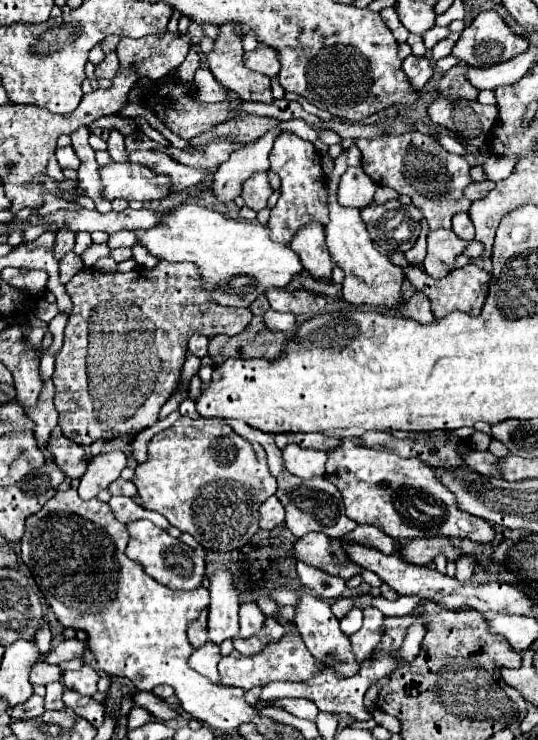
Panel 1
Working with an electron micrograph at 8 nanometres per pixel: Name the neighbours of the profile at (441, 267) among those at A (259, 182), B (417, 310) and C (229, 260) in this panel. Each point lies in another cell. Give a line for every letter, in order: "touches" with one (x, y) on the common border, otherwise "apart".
A: apart
B: apart
C: apart

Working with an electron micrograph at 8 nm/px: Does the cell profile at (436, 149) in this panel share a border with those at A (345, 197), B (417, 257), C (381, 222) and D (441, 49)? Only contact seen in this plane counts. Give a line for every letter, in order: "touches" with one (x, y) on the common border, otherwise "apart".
A: touches (368, 176)
B: touches (427, 222)
C: touches (418, 209)
D: apart

